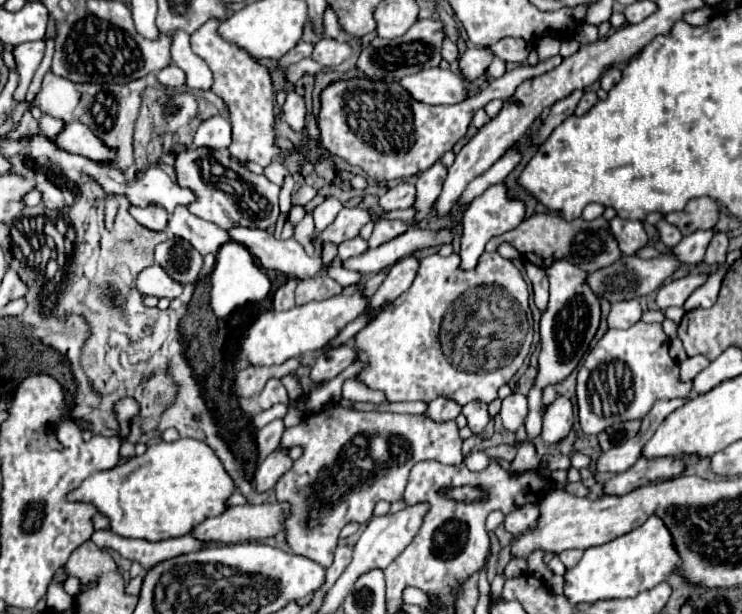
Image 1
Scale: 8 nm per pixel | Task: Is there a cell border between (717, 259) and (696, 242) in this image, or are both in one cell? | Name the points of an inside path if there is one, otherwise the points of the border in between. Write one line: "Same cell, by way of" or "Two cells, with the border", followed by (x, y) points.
Two cells, with the border (703, 262), (707, 247), (709, 246), (709, 243), (712, 241), (712, 238), (715, 236), (715, 233), (717, 232)

